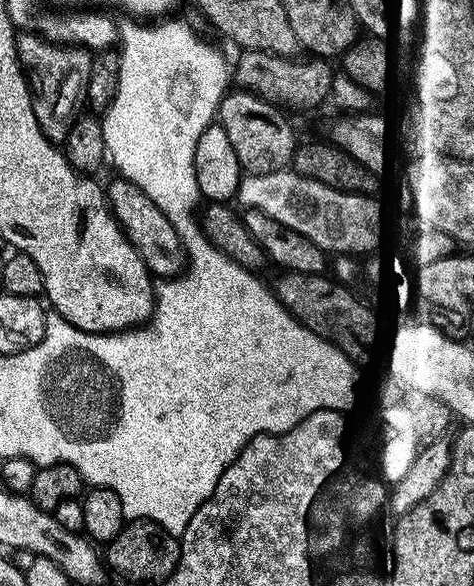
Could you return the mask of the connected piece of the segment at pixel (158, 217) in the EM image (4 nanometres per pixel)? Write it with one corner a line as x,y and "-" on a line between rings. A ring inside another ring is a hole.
121,177
115,178
115,180
115,183
110,187
110,191
108,187
108,206
114,216
114,220
122,226
122,232
125,233
126,240
134,246
136,253
144,261
144,265
151,276
157,277
162,281
175,276
180,269
180,263
178,267
178,255
180,259
180,240
177,231
170,223
170,219
150,200
149,195
145,195
136,184
130,183

